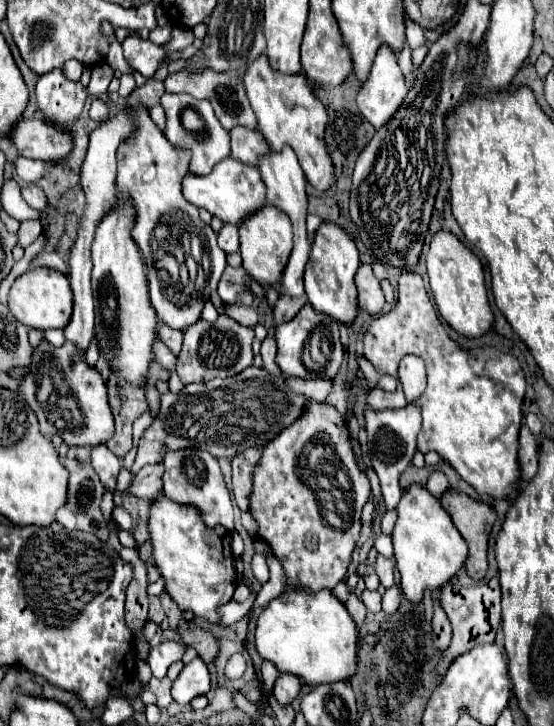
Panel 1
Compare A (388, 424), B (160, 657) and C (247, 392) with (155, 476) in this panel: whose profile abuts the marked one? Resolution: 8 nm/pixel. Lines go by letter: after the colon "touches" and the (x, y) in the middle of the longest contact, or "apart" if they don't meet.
A: apart
B: apart
C: touches (145, 465)

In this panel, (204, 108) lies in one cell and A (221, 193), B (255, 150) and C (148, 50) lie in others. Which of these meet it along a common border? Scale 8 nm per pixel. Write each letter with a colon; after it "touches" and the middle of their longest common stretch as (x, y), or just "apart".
A: touches (211, 169)
B: touches (230, 142)
C: apart

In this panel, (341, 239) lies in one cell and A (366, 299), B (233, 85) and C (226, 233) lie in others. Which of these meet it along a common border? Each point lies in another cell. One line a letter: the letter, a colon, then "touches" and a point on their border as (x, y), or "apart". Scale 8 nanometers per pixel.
A: touches (356, 287)
B: apart
C: apart

